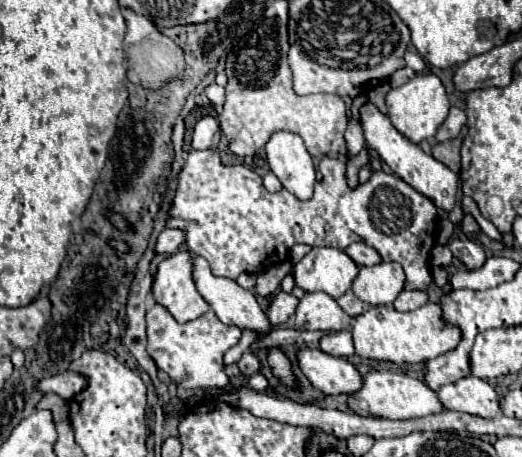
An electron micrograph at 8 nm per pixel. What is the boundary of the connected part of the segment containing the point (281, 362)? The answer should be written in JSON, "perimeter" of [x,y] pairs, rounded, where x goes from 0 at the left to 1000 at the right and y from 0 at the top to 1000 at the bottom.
{"perimeter":[[[529,759],[513,764],[513,794],[517,794],[525,821],[529,821],[540,838],[563,842],[563,821],[559,821],[559,807],[556,807],[556,790],[552,790],[552,781],[548,781],[536,764],[529,764]]]}

